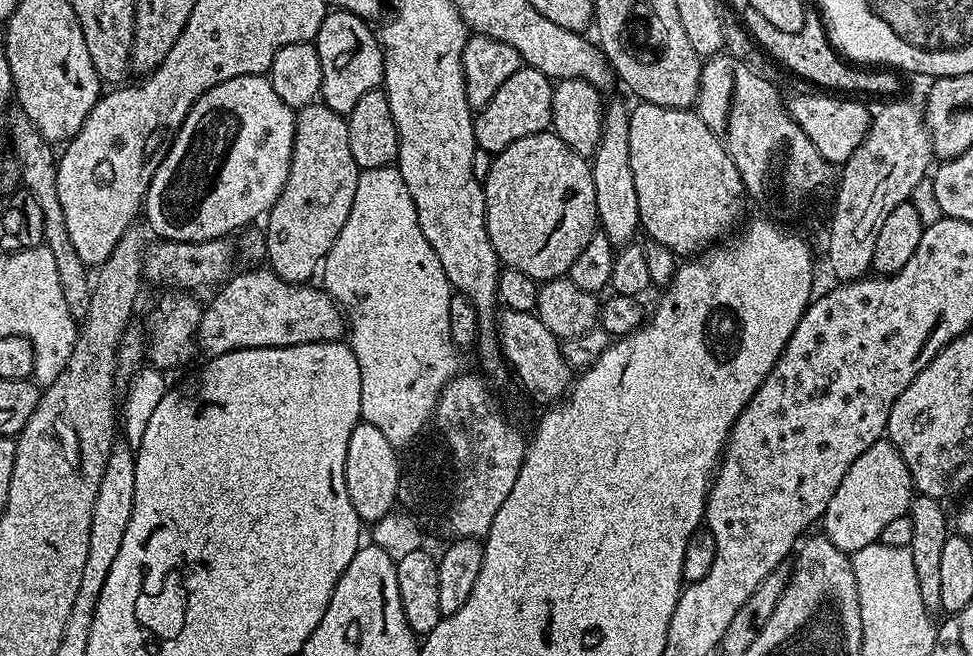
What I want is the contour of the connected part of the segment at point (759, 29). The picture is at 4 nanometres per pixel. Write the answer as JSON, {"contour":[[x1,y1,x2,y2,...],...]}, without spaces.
{"contour":[[748,14,748,17,743,17,742,23,750,33,752,40,781,69,787,70,789,68,794,75,801,76,802,79,809,80,812,84,817,84,820,87,817,89,831,90,836,94,856,94,856,91,864,92,867,88,872,92,880,92,884,88,884,84,880,80,872,80,869,84,864,80,860,80,859,70,861,71,861,69,853,66,841,53,833,48,830,41,828,41,824,21,819,15,809,15,804,21,802,30,798,30,794,34,786,34,782,30,770,26,770,22,766,22,766,18,755,14]]}

